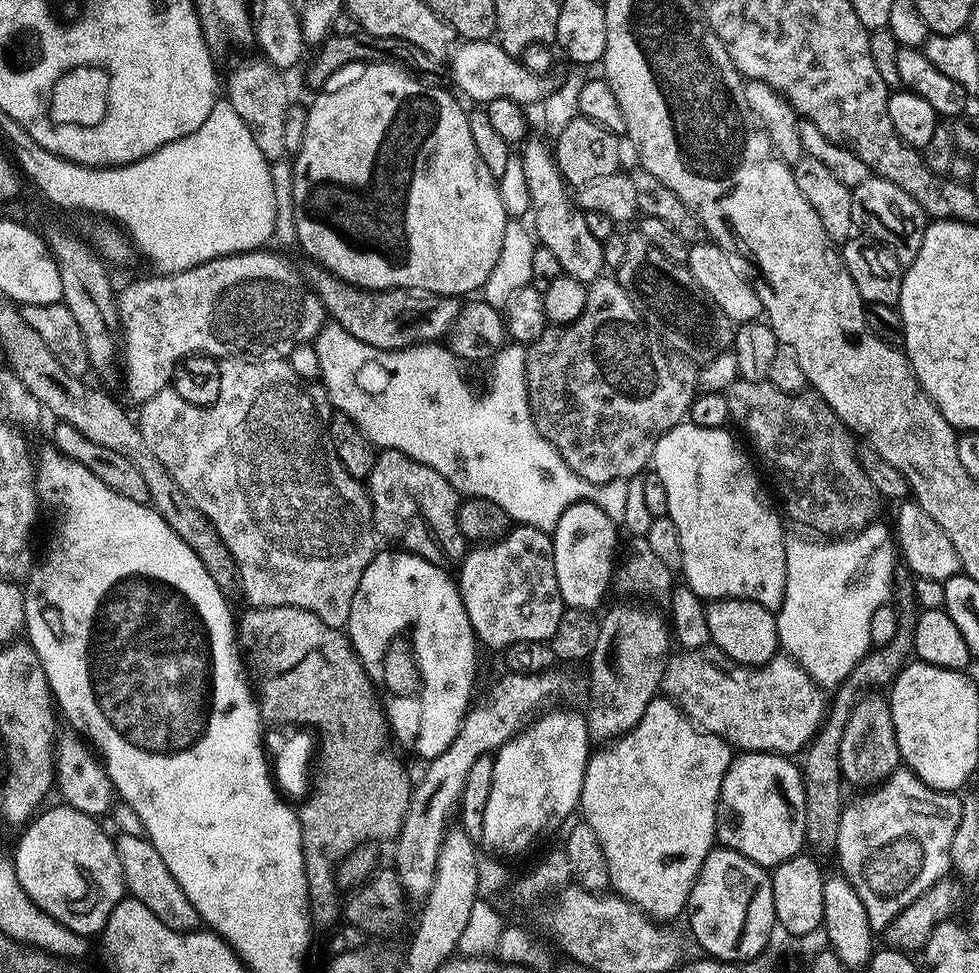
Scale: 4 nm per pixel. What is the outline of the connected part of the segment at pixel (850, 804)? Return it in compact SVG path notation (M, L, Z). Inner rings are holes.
M903 766L890 773L884 783L860 794L857 800L849 799L845 803L836 847L839 871L854 886L858 898L862 898L866 918L870 918L874 930L887 929L890 921L906 910L918 894L930 890L930 886L949 875L952 867L950 842L954 842L954 830L958 830L961 818L962 800L957 793L934 790Z

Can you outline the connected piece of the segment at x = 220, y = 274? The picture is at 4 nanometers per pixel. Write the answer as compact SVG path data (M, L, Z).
M264 251L238 252L236 256L223 256L217 260L187 268L185 272L155 274L156 276L148 276L145 280L136 280L133 284L125 286L124 293L121 291L118 296L118 309L122 333L122 364L124 360L124 392L130 399L136 400L135 402L143 402L154 398L154 394L158 394L162 389L169 387L172 371L187 356L203 354L217 358L231 358L241 354L271 354L276 358L288 358L298 343L315 341L317 334L326 323L326 313L322 302L313 294L311 288L306 286L305 277L301 273L299 276L282 257Z

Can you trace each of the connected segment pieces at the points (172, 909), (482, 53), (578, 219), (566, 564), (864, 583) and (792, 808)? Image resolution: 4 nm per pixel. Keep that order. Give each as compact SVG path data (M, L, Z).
M128 832L125 836L115 837L118 858L122 862L122 874L124 875L124 886L127 895L133 900L142 902L158 922L165 924L175 932L195 932L201 927L202 921L198 910L186 898L182 886L170 874L166 862L162 862L162 854L143 835Z
M495 39L470 40L461 43L451 53L451 60L451 83L453 85L456 83L470 99L476 100L472 102L487 102L494 98L510 98L525 106L539 105L554 88L551 75L539 76L530 70L526 70L526 66L520 63L517 57L506 54L506 50L502 50Z
M529 139L523 145L521 160L526 174L530 216L536 219L535 239L557 256L563 275L578 278L586 285L591 284L593 280L599 280L605 271L602 258L604 245L601 240L594 238L594 234L590 234L589 228L586 227L584 212L578 207L560 177L553 149L549 145L547 148L540 140Z
M585 500L570 506L558 518L550 535L554 546L554 574L558 574L558 590L567 607L599 609L608 592L608 583L614 580L616 532L618 525L597 504Z
M873 522L847 538L820 542L824 544L792 539L786 543L786 594L779 612L775 613L776 632L780 635L779 647L821 689L839 688L850 670L854 670L860 659L868 655L873 647L870 618L874 618L874 610L893 599L894 581L898 575L898 548L889 525L887 528L880 523Z
M740 752L726 770L720 800L716 804L716 839L723 847L734 850L750 862L769 870L801 855L806 841L806 802L800 769L789 757L774 752Z

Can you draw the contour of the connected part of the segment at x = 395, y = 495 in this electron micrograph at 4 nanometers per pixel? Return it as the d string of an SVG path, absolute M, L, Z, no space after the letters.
M393 448L381 451L372 472L366 477L372 498L372 522L381 537L393 540L404 552L426 558L442 570L455 565L466 555L466 541L458 526L462 497L438 470L410 458Z

